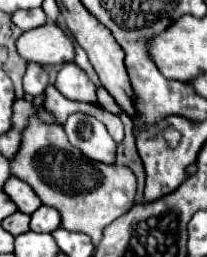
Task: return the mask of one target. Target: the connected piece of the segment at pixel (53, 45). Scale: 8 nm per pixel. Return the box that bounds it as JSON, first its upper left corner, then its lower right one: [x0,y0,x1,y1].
[17,23,73,65]

